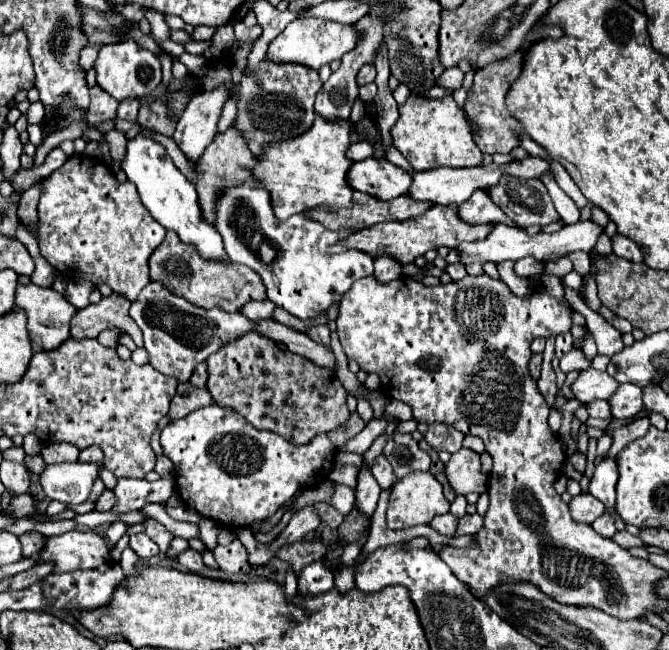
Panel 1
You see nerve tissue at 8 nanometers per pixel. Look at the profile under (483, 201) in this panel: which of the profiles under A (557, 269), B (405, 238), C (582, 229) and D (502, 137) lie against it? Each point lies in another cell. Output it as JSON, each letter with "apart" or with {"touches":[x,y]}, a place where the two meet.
{"A":"apart","B":{"touches":[471,223]},"C":{"touches":[506,224]},"D":"apart"}

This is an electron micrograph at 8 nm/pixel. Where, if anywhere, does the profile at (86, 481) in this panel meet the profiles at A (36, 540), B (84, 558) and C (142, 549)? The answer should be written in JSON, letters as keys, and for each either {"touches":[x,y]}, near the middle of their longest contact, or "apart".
{"A":"apart","B":"apart","C":"apart"}

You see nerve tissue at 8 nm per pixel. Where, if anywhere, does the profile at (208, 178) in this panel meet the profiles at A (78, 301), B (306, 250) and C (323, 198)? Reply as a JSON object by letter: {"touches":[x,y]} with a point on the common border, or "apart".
{"A":"apart","B":{"touches":[221,191]},"C":{"touches":[254,166]}}

